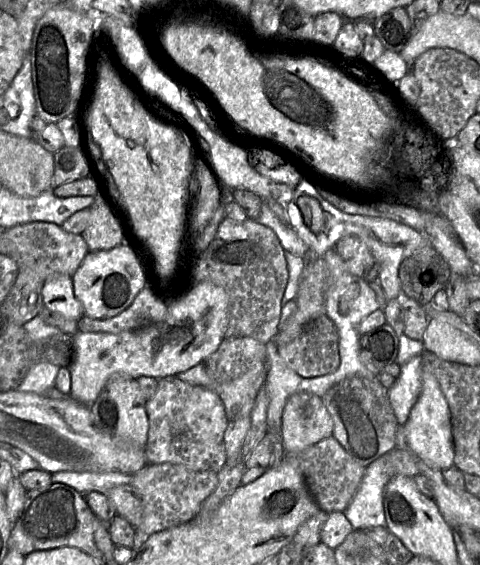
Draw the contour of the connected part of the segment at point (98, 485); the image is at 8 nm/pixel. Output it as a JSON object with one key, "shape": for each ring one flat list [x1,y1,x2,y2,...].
{"shape":[[58,471,52,473,53,483,63,483,73,487,78,492,86,495,92,491,107,494,108,491,116,486,130,485,132,475,124,474,119,471,108,472,73,472]]}

